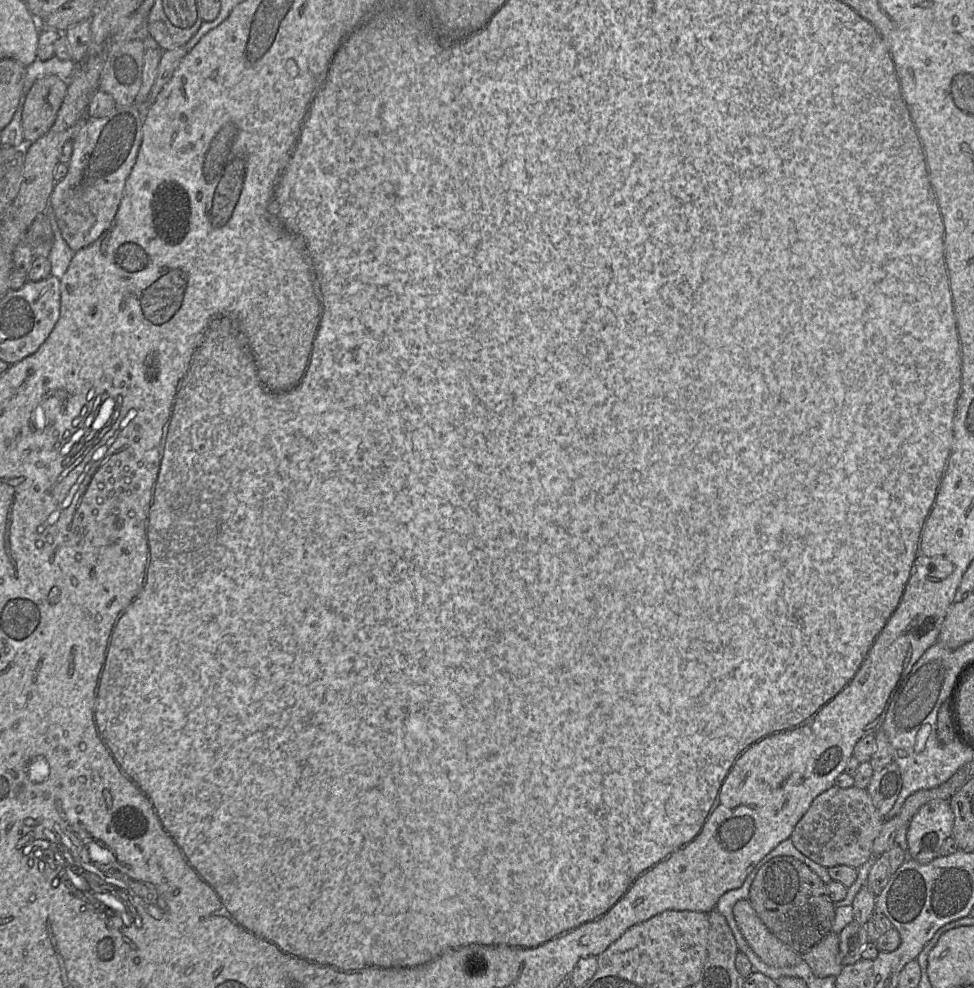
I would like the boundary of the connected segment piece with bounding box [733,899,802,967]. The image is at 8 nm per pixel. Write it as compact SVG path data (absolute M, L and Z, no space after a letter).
M739 900L733 907L733 915L737 926L755 954L767 965L789 967L802 961L802 954L780 941L759 918L749 900Z

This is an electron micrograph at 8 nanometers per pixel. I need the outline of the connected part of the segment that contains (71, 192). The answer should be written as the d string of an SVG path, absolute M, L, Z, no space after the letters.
M136 104L131 105L115 105L115 108L106 116L101 118L88 118L85 124L81 127L81 129L77 132L72 140L73 144L73 151L68 163L68 173L66 176L59 182L56 182L52 193L49 197L49 209L53 212L57 226L60 230L62 238L65 240L67 245L70 247L71 250L77 252L78 250L89 246L93 243L96 239L98 239L102 233L110 226L112 220L114 219L119 204L121 202L124 186L127 177L129 176L132 167L135 164L136 157L141 145L142 140L142 124L144 120L144 112L139 111L139 106Z

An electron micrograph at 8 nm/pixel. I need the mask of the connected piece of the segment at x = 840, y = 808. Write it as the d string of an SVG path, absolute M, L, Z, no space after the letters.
M833 785L812 801L795 825L790 839L802 854L822 866L846 865L857 869L873 856L873 842L884 819L866 789L854 785L848 788Z

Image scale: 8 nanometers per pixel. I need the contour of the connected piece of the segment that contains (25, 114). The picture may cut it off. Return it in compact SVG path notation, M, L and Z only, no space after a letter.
M55 75L35 81L22 108L22 132L28 144L42 137L53 125L67 92L69 80Z

